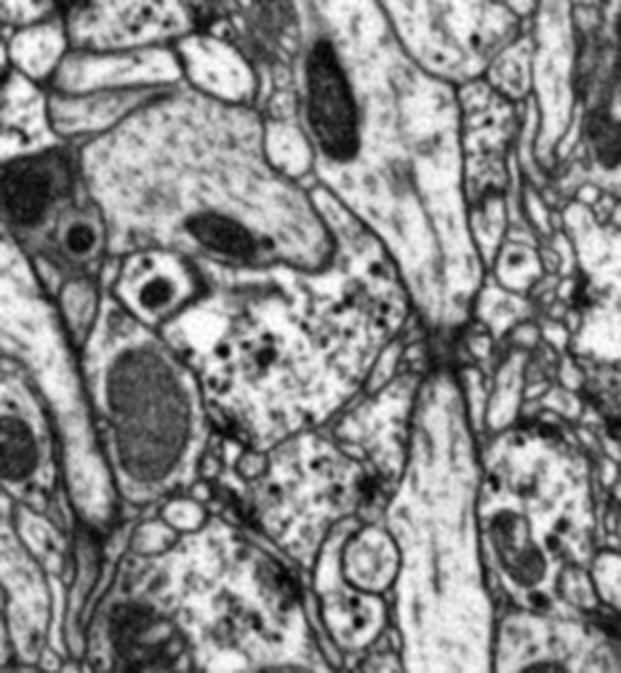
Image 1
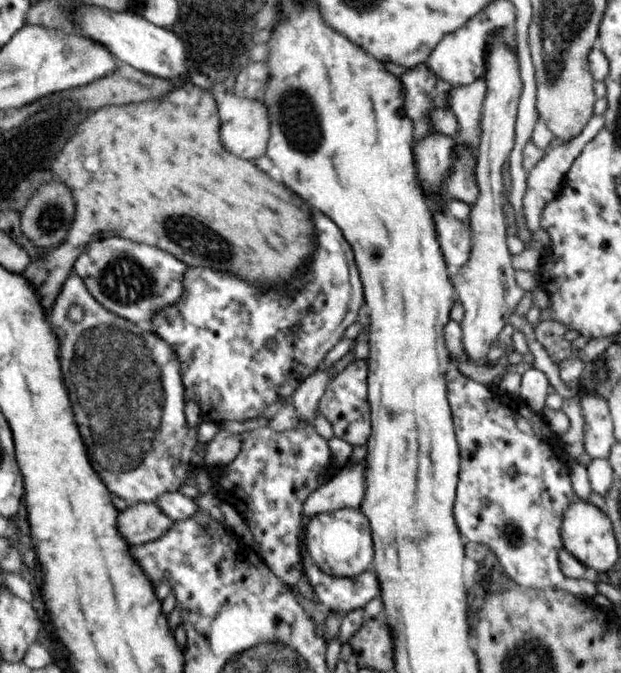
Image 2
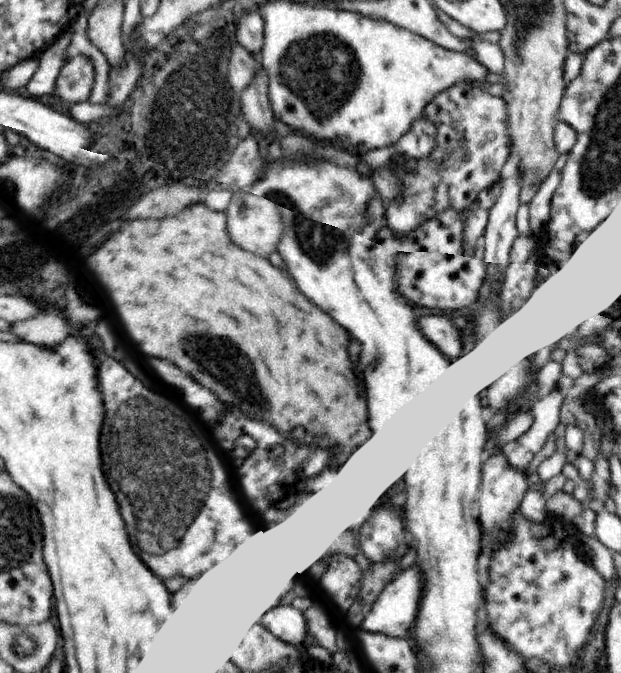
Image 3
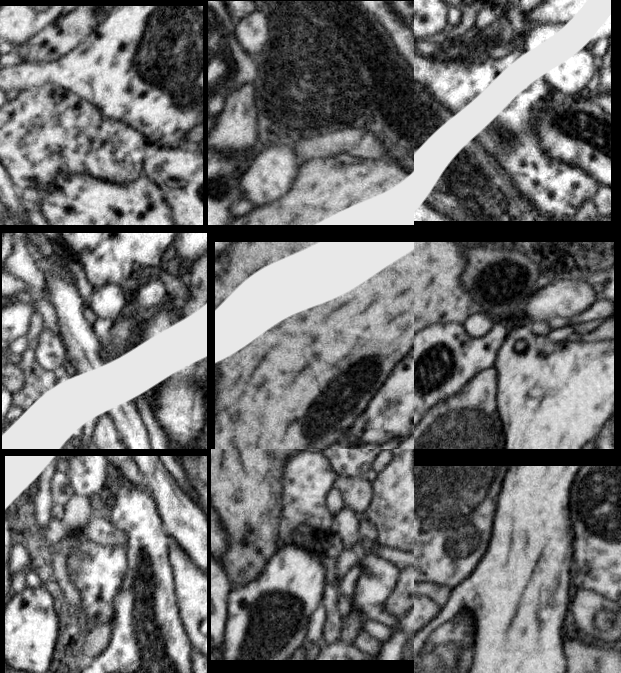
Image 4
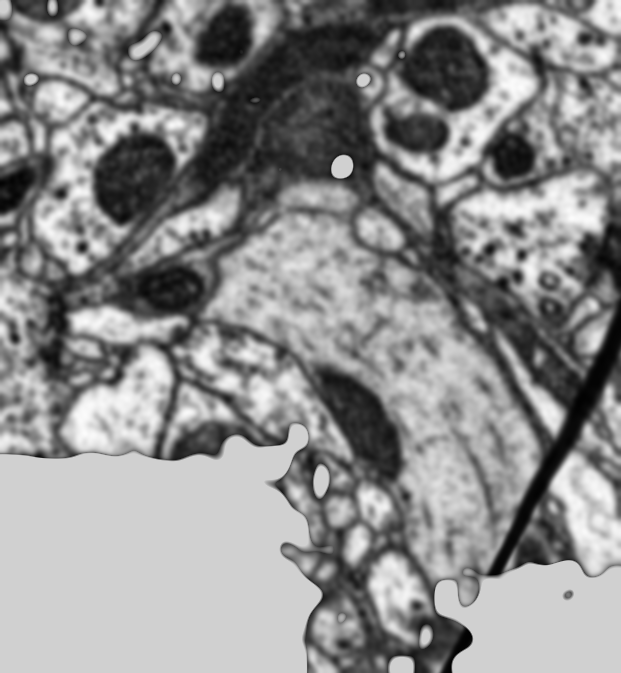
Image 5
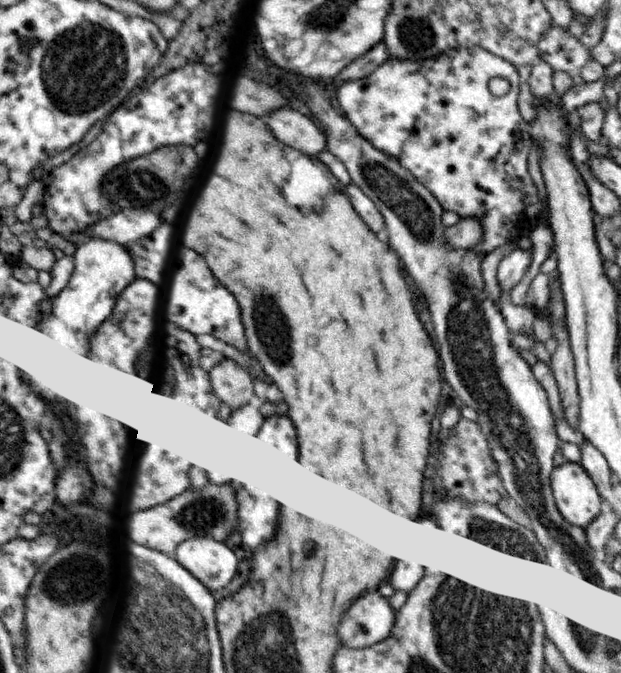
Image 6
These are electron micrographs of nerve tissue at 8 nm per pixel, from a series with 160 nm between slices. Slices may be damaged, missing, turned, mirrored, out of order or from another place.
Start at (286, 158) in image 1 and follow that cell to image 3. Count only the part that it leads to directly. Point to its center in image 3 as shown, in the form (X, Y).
(255, 222)

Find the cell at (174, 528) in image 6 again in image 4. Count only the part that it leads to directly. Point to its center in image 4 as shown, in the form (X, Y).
(413, 584)

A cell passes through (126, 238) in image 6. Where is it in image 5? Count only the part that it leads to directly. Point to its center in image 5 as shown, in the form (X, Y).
(109, 323)

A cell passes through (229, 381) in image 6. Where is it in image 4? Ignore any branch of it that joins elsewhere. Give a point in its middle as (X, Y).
(356, 492)

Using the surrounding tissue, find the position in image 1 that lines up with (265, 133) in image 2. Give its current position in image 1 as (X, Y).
(316, 152)

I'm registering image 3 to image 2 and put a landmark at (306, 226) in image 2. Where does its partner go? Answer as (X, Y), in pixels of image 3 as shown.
(310, 327)

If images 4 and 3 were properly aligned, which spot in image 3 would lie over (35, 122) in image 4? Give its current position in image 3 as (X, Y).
(482, 119)

